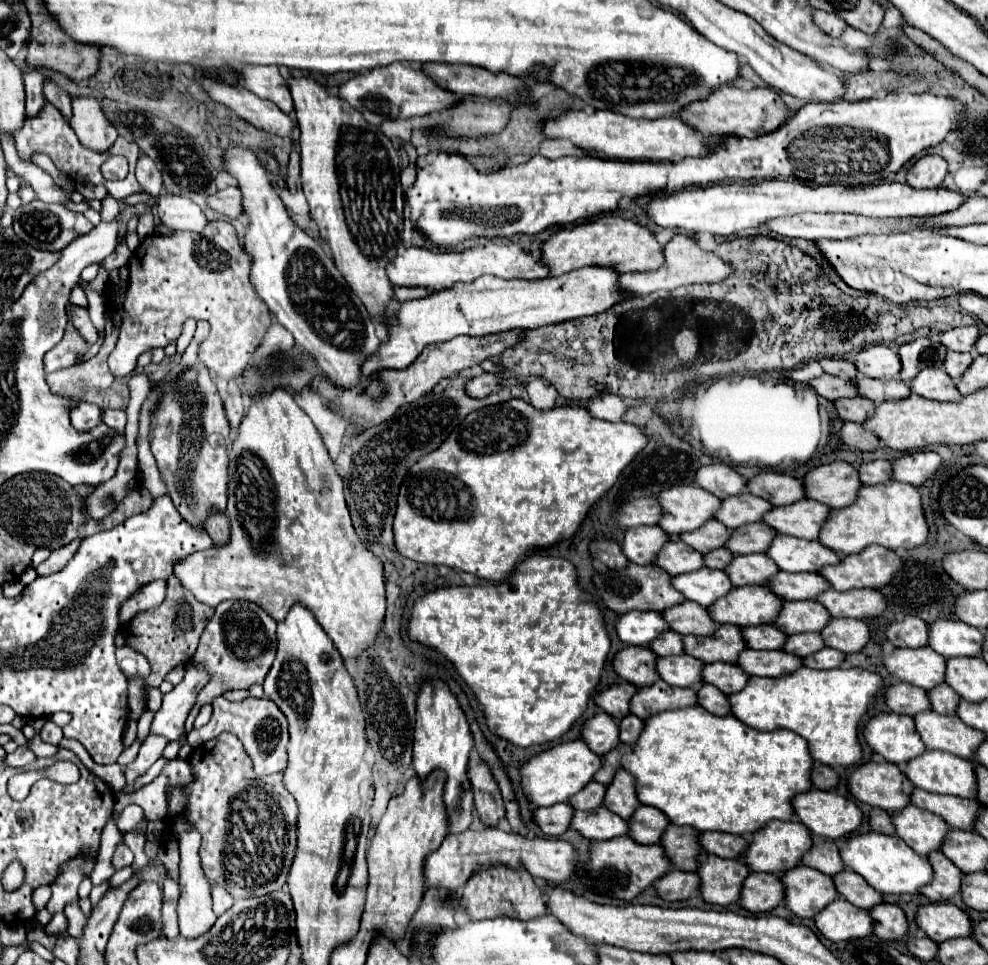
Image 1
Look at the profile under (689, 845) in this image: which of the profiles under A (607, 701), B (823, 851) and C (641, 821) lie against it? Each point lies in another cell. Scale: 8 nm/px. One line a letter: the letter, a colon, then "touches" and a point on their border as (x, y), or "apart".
A: apart
B: apart
C: touches (662, 832)

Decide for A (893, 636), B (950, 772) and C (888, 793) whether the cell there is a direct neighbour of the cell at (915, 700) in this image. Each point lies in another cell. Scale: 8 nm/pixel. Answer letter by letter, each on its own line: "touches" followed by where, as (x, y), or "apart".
A: apart
B: apart
C: apart

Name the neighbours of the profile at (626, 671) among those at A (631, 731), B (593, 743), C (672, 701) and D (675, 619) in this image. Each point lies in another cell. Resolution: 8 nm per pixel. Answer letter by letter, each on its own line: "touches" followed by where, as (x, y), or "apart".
A: apart
B: apart
C: touches (649, 684)
D: apart

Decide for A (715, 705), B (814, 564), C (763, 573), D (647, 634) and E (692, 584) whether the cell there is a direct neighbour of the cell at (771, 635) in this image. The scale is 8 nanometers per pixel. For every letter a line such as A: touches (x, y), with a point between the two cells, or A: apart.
A: apart
B: apart
C: apart
D: apart
E: apart

